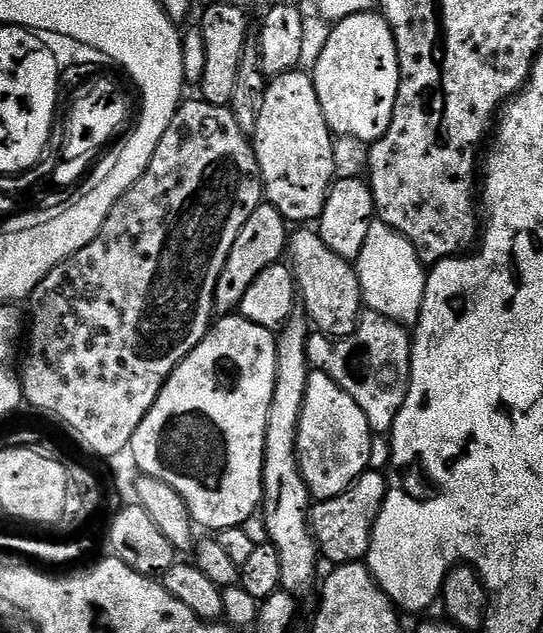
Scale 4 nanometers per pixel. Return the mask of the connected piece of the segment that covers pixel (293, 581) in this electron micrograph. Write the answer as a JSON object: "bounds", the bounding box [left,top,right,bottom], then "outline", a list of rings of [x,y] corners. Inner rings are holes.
{"bounds":[261,315,320,591],"outline":[[[295,315],[282,326],[277,334],[278,350],[276,351],[276,387],[272,391],[272,407],[268,407],[268,427],[264,439],[264,463],[262,464],[262,504],[261,516],[266,516],[266,533],[269,544],[276,547],[276,555],[280,555],[281,588],[286,591],[294,589],[310,589],[314,585],[314,576],[318,573],[320,554],[318,544],[314,542],[314,533],[310,529],[310,510],[312,498],[309,487],[299,469],[297,447],[298,427],[301,419],[301,409],[304,407],[305,388],[312,370],[306,354],[306,344],[310,338],[312,326],[305,316]]]}

